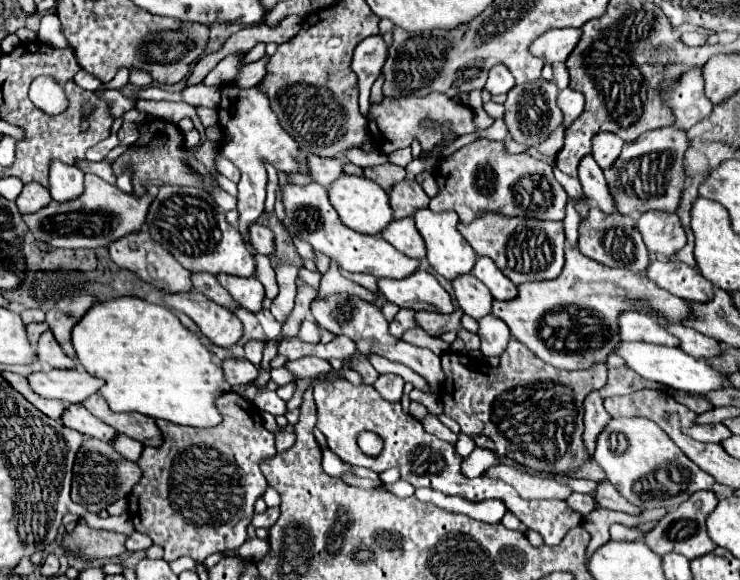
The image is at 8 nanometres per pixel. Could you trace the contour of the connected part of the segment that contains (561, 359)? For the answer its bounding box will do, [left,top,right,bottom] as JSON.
[492,247,690,369]

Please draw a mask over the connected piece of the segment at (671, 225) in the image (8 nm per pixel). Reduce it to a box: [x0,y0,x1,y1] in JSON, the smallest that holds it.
[636,211,686,257]

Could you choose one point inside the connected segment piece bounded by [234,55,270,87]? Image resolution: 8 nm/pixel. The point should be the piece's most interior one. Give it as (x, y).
(253, 73)

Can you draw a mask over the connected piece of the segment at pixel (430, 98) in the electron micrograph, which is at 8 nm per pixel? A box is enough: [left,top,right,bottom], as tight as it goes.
[368,93,476,155]

